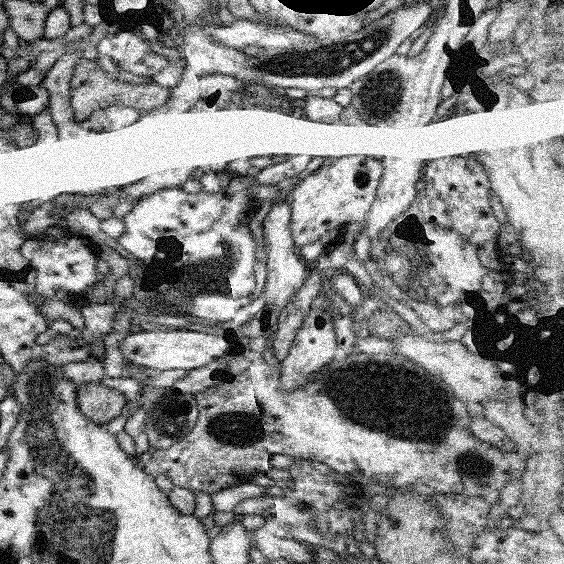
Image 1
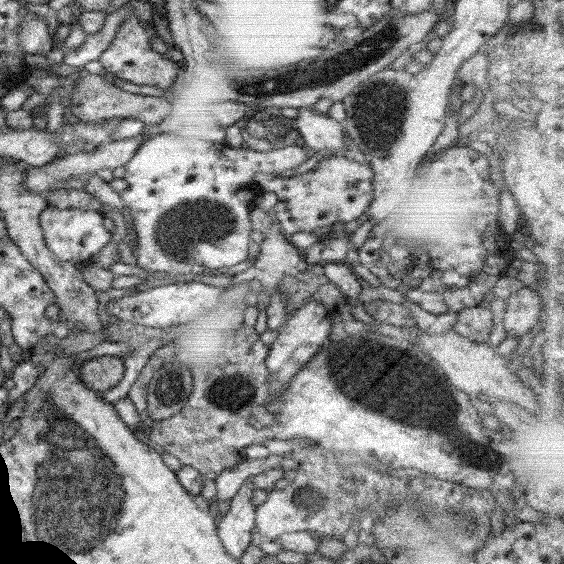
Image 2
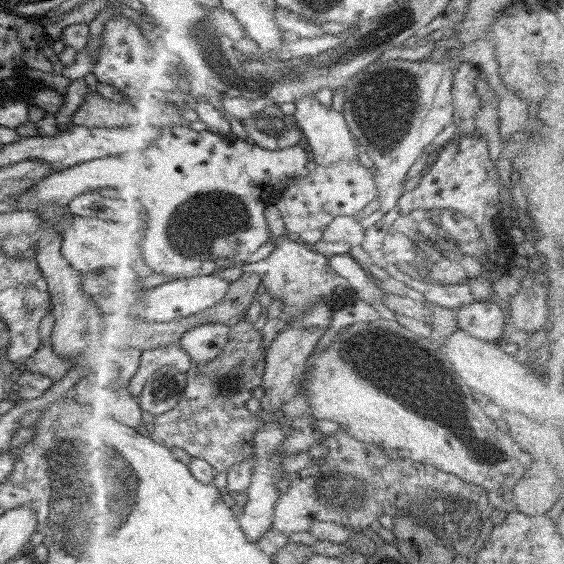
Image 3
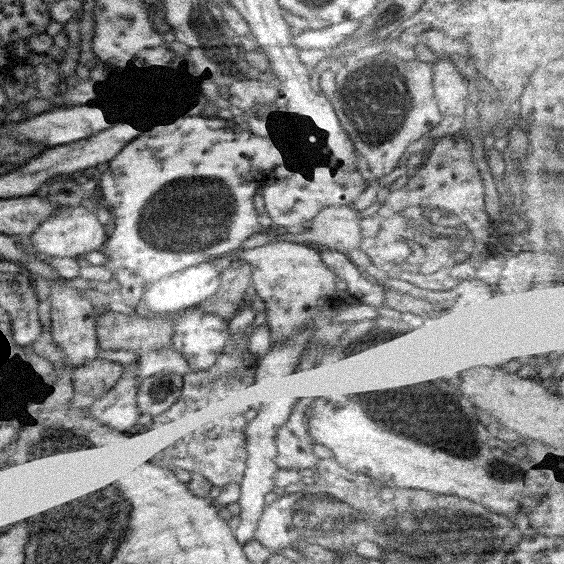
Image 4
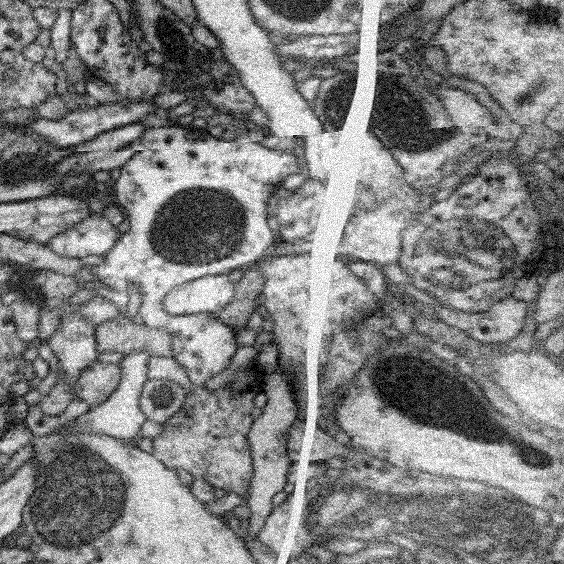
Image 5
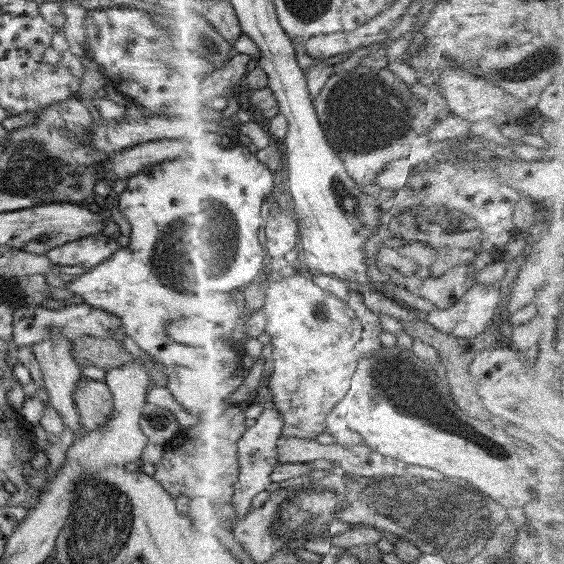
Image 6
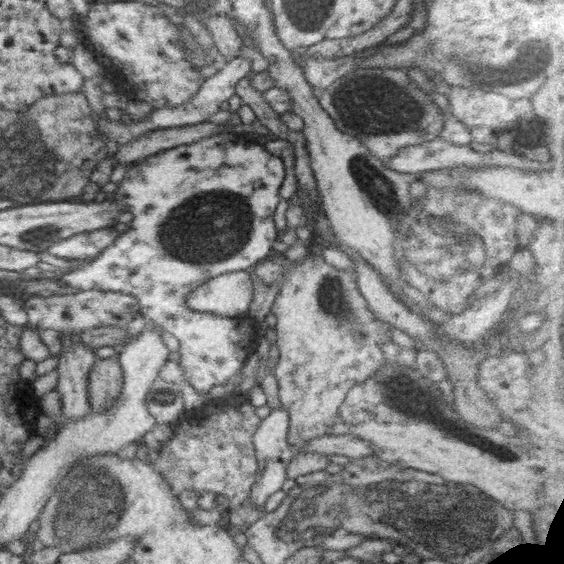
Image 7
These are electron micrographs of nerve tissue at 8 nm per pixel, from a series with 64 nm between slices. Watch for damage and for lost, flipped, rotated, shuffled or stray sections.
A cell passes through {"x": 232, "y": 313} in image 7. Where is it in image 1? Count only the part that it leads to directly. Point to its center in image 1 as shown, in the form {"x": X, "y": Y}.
{"x": 181, "y": 351}

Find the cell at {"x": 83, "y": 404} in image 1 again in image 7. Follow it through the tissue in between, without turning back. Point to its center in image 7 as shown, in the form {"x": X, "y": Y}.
{"x": 106, "y": 377}

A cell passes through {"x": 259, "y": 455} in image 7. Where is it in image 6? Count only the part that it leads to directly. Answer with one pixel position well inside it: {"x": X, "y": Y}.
{"x": 257, "y": 458}

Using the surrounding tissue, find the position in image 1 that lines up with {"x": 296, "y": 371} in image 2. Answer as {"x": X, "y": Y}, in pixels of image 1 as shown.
{"x": 303, "y": 396}

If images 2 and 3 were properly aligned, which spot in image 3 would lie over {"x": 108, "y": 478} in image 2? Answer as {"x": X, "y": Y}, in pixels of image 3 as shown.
{"x": 116, "y": 468}

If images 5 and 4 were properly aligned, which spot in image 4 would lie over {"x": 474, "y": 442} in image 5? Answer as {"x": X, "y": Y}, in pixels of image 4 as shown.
{"x": 451, "y": 457}

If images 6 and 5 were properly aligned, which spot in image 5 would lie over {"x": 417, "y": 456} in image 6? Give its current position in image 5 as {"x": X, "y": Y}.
{"x": 449, "y": 467}

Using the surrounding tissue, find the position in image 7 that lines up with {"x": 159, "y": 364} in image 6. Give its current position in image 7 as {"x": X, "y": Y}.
{"x": 171, "y": 336}

